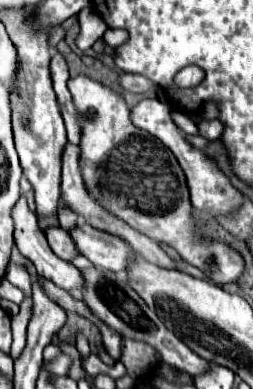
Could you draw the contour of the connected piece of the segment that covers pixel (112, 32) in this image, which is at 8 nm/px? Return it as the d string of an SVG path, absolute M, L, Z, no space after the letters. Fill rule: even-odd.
M108 29L106 33L104 33L104 41L106 41L106 45L110 45L110 47L116 47L116 45L122 45L124 41L126 41L126 37L128 37L128 33L126 33L126 29Z

